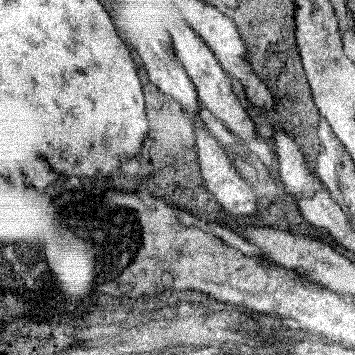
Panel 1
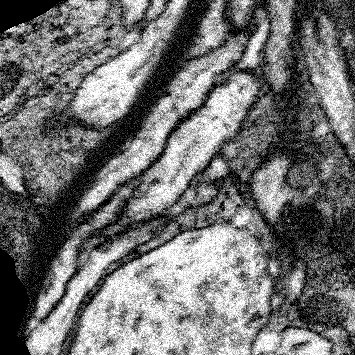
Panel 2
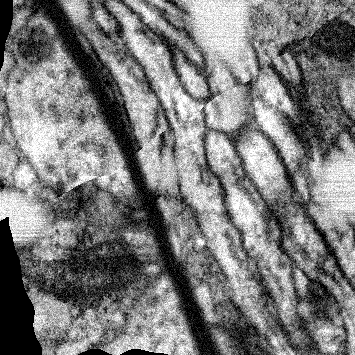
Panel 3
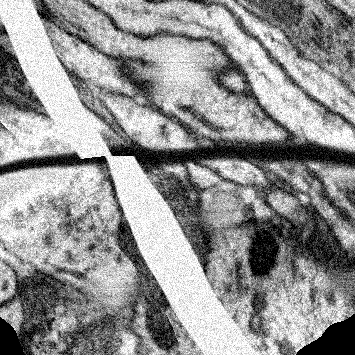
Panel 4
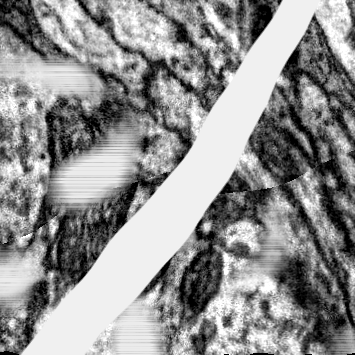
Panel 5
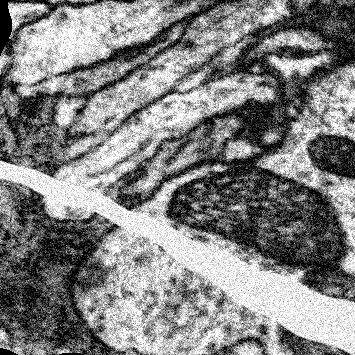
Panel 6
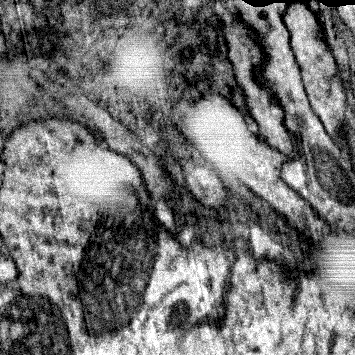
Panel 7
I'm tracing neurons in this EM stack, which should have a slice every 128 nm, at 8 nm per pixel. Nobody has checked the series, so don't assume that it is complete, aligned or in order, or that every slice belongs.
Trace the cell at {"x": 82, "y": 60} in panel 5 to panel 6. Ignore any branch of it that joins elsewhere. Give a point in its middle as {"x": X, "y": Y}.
{"x": 84, "y": 181}

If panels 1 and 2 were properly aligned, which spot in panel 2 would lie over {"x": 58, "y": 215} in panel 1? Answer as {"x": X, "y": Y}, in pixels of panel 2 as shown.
{"x": 298, "y": 286}

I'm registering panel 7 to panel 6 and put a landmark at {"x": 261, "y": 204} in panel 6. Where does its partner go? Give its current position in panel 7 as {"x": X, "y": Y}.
{"x": 122, "y": 262}

